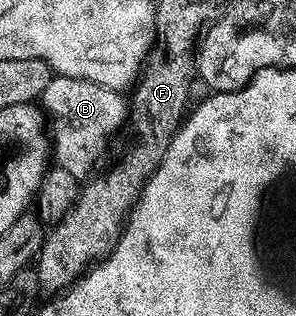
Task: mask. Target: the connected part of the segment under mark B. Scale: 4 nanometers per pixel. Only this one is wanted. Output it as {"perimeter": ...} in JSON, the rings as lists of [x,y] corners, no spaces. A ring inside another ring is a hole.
{"perimeter":[[[53,76],[50,84],[46,84],[42,110],[50,123],[50,154],[51,157],[52,154],[56,157],[55,165],[66,169],[78,180],[89,173],[87,170],[99,160],[100,153],[107,148],[108,137],[123,122],[125,125],[130,114],[129,103],[121,91],[102,88],[102,84],[90,84],[90,80],[59,76]]]}

